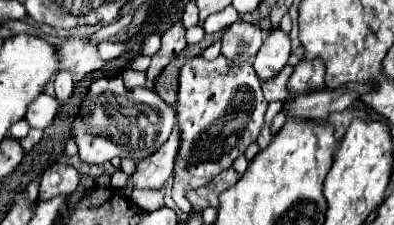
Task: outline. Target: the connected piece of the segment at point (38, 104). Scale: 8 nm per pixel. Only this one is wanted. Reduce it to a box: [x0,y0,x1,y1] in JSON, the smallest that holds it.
[26,95,58,129]

